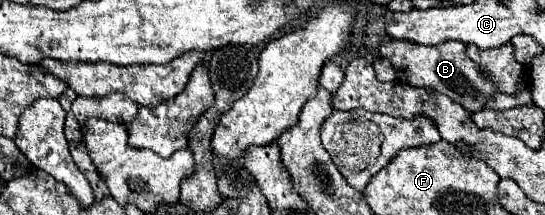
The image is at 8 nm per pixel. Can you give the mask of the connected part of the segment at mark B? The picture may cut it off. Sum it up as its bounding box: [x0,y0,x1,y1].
[378,38,496,112]

